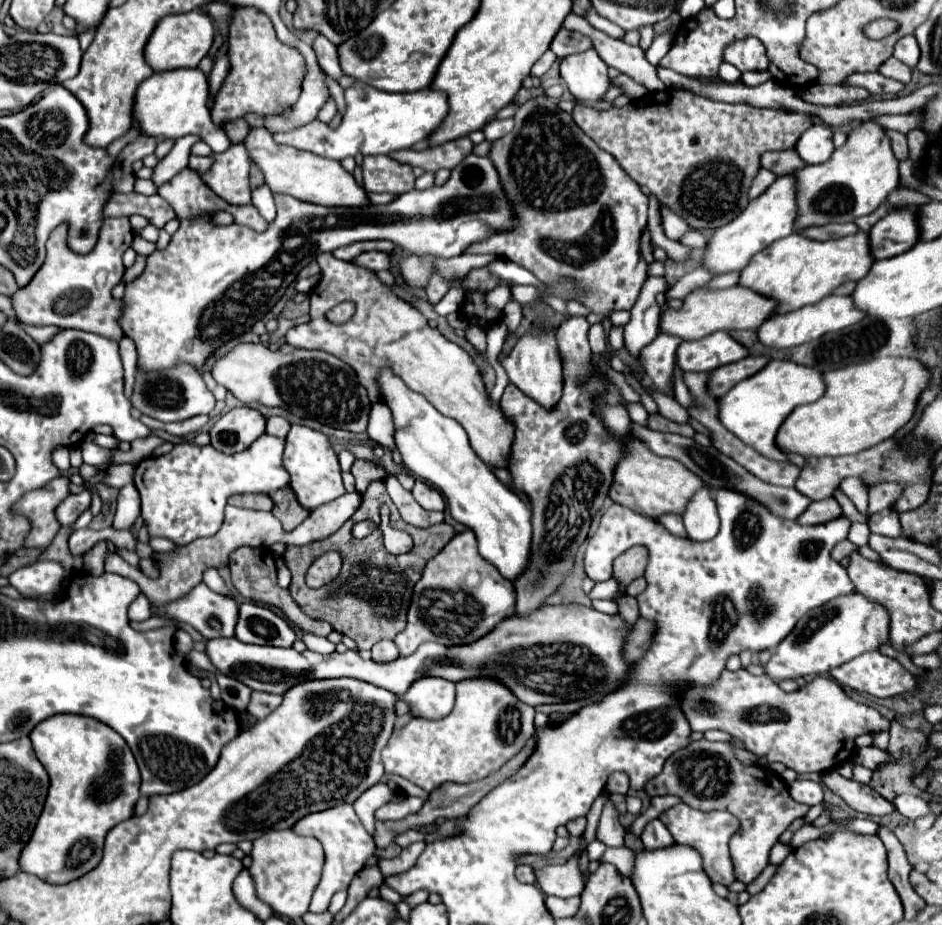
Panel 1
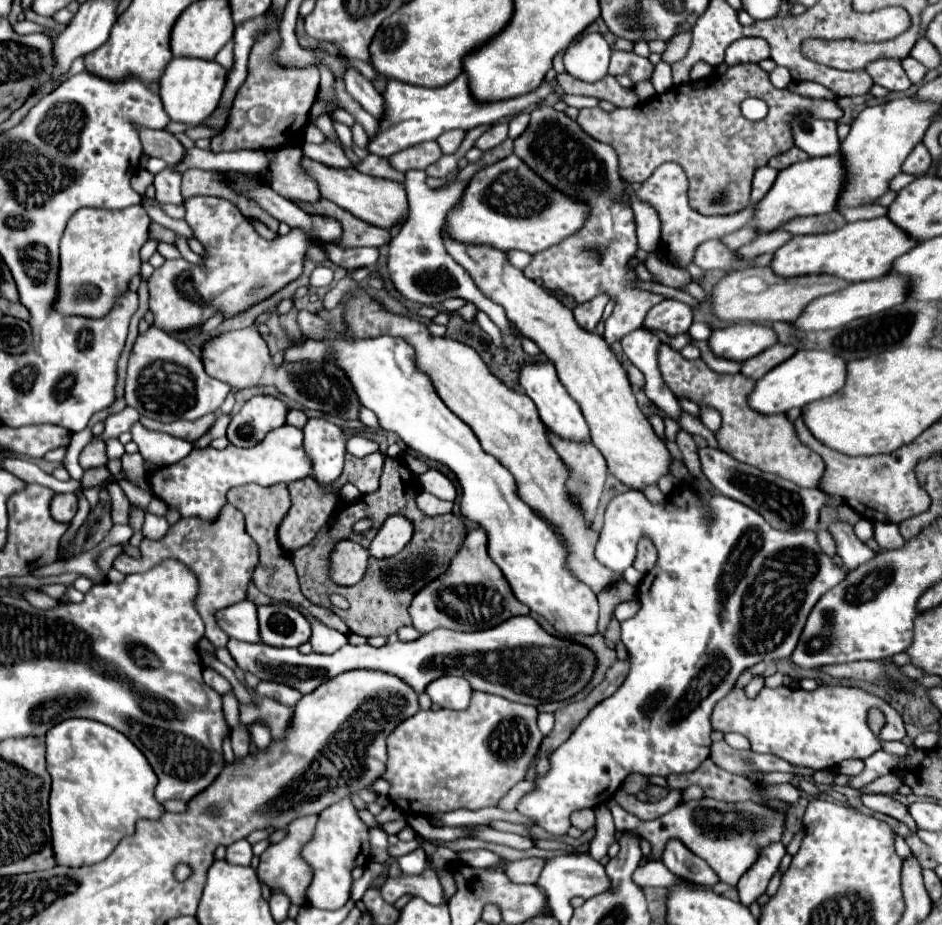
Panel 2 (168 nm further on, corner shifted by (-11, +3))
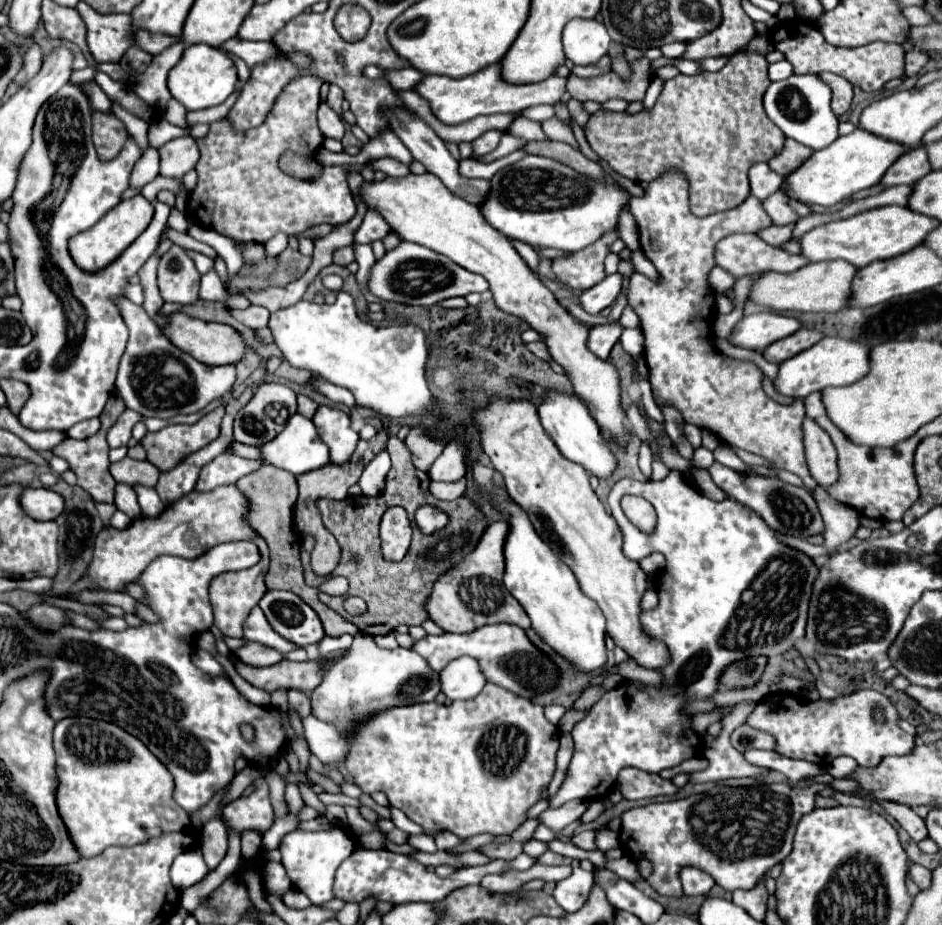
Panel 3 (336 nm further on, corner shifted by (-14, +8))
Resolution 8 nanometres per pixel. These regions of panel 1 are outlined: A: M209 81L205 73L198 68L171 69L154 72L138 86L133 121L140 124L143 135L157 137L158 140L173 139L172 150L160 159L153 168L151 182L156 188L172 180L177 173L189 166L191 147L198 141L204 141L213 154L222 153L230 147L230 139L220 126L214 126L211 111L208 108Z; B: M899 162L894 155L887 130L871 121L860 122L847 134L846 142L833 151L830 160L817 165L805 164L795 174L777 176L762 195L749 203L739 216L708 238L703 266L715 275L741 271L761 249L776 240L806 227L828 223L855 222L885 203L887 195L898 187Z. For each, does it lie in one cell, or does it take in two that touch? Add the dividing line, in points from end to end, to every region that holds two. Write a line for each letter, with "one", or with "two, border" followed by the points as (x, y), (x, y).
A: two, border (201, 139), (196, 134), (190, 133), (175, 140)
B: two, border (795, 174), (798, 209), (794, 224), (796, 230)

